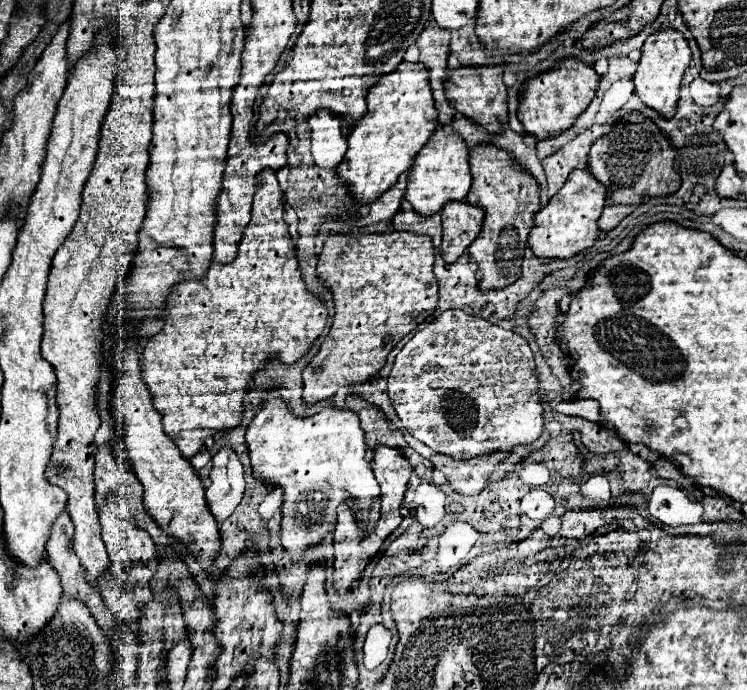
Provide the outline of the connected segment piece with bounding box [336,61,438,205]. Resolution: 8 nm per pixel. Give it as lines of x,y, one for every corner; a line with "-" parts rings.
402,61
392,73
384,73
378,77
378,83
370,87
368,91
368,111
364,117
356,123
356,127
348,135
348,151
342,159
342,163
336,167
336,173
340,179
348,185
352,195
360,205
366,205
380,197
384,191
388,191
400,177
400,173
408,171
414,163
416,153
426,145
426,141
432,137
434,129
438,127
438,111
434,105
430,81
428,81
428,69
420,63
408,63

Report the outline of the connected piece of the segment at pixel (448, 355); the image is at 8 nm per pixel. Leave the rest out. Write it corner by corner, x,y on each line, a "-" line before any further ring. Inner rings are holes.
456,309
442,311
424,323
402,347
388,375
388,395
404,429
412,437
426,443
432,451
446,453
454,459
470,459
498,449
510,451
514,445
532,443
540,437
544,425
536,363
528,341
512,329

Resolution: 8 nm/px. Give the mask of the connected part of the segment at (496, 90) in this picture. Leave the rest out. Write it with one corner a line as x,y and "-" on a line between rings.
458,65
454,69
448,67
448,77
446,77
446,83
448,87
446,89
446,97
448,101
452,101
452,105
456,107
458,113
470,117
472,121
484,125
490,133
500,133
506,125
508,125
508,107
506,107
506,85
502,81
502,65

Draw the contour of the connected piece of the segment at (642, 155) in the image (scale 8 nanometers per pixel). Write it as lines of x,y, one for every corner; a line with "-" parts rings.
620,121
610,127
610,133
602,135
590,147
588,171
606,187
606,207
598,221
600,231
614,229
626,215
634,211
644,199
654,195
670,195
680,187
680,175
676,171
678,149
672,145
670,137
652,121
642,123

